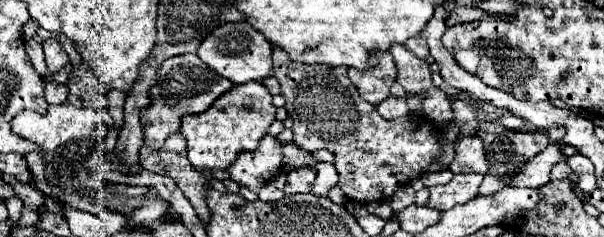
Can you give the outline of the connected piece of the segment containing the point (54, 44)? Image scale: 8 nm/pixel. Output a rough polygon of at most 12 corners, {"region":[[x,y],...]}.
{"region":[[58,38],[42,42],[46,66],[56,72],[68,64]]}

